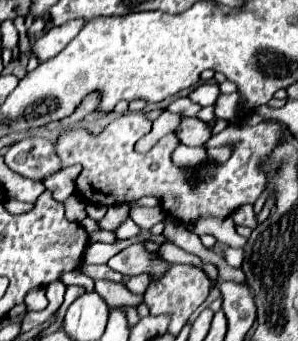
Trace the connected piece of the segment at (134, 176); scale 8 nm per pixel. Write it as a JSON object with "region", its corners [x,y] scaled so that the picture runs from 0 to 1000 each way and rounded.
{"region":[[[436,328],[396,340],[383,358],[369,358],[329,399],[295,393],[289,381],[221,381],[208,387],[188,446],[208,469],[208,487],[242,487],[248,475],[268,475],[282,499],[268,504],[255,528],[255,563],[289,587],[315,598],[423,598],[443,587],[463,587],[477,575],[530,575],[544,592],[544,616],[557,633],[591,639],[597,651],[651,651],[685,633],[718,639],[758,639],[812,598],[852,598],[859,581],[893,551],[893,510],[872,499],[872,475],[913,446],[913,434],[933,422],[946,393],[940,358],[872,358],[859,370],[792,370],[772,364],[738,393],[711,399],[691,416],[691,434],[718,428],[779,428],[779,457],[758,481],[685,481],[664,499],[671,545],[638,551],[631,522],[644,522],[644,499],[597,493],[577,481],[570,452],[604,422],[591,393],[544,399],[517,434],[503,434],[490,452],[463,452],[450,440],[456,416],[497,393],[510,375],[510,358],[477,328]]]}

